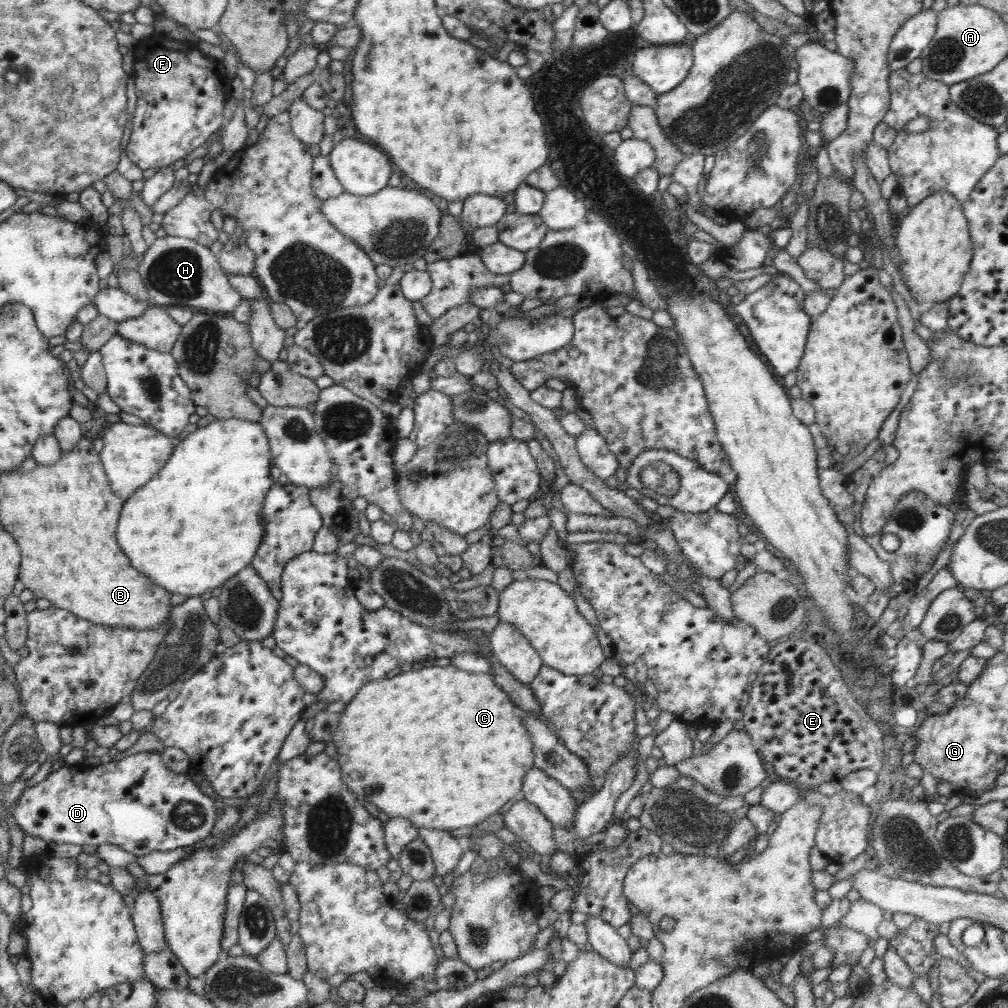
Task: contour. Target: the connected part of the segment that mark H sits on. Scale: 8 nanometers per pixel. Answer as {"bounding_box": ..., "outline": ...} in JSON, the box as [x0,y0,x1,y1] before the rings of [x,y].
{"bounding_box":[137,234,243,314],"outline":[[[168,234],[159,237],[139,259],[137,272],[148,291],[148,303],[151,305],[188,307],[209,314],[231,314],[243,299],[230,285],[217,256],[209,247],[190,238]]]}

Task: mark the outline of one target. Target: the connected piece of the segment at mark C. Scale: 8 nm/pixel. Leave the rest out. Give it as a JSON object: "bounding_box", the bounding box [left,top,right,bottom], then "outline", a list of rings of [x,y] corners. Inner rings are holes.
{"bounding_box":[332,665,534,831],"outline":[[[454,665],[436,666],[422,668],[422,670],[410,670],[401,672],[394,678],[383,679],[382,681],[370,682],[359,691],[342,712],[342,718],[338,722],[338,728],[332,734],[334,745],[338,752],[338,768],[342,773],[342,781],[348,785],[350,791],[356,793],[356,798],[361,802],[372,800],[374,806],[384,811],[389,817],[404,817],[416,828],[424,827],[429,829],[442,829],[445,831],[456,830],[463,826],[473,826],[482,822],[488,816],[504,811],[507,806],[519,798],[522,793],[522,780],[528,770],[534,766],[534,742],[528,729],[522,722],[521,709],[508,696],[508,692],[501,690],[494,683],[492,673],[470,673],[455,668]]]}

